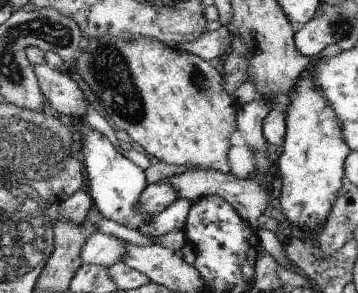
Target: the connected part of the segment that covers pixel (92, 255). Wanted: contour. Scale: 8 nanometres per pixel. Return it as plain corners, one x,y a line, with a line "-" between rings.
95,231
82,250
82,262
110,267
120,263
126,255
126,244
121,239

